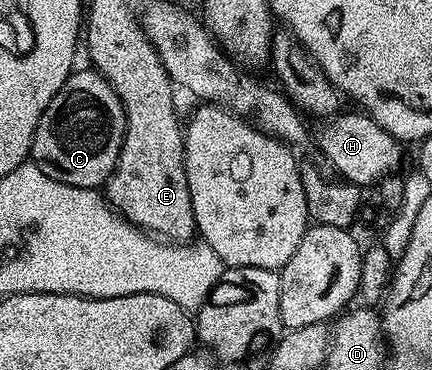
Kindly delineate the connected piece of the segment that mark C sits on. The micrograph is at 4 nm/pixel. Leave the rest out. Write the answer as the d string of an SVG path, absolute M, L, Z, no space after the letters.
M94 69L86 70L73 71L42 114L30 156L46 176L65 185L99 189L115 171L127 133L127 117L107 79Z

